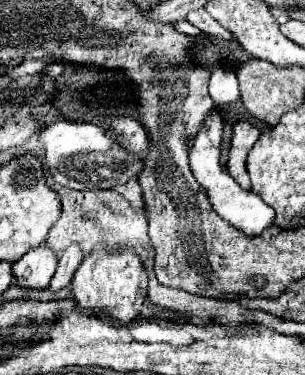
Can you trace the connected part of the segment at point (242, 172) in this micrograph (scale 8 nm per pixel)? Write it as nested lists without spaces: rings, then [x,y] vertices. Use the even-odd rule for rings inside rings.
[[[239,121],[233,127],[233,139],[231,139],[231,151],[229,151],[229,161],[227,161],[227,171],[229,175],[241,185],[241,187],[251,187],[249,185],[249,175],[245,169],[247,153],[259,139],[259,129],[253,127],[249,121]]]

